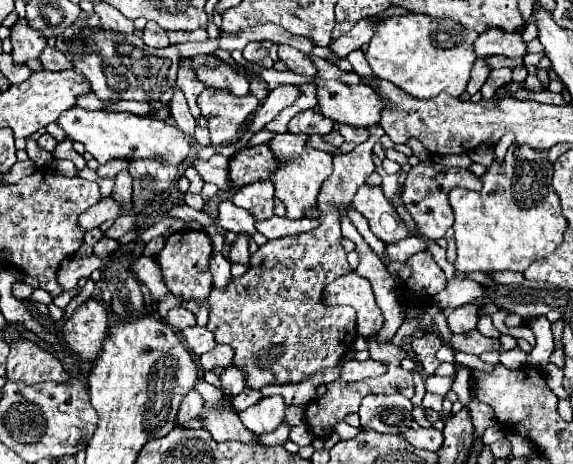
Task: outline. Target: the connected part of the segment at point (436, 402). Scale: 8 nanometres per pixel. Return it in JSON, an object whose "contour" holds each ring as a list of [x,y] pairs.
{"contour":[[[426,393],[426,397],[424,397],[424,401],[422,401],[422,407],[430,407],[430,409],[434,409],[436,413],[440,413],[442,415],[442,411],[444,411],[444,407],[442,407],[442,397],[440,395],[434,395],[434,393]]]}

